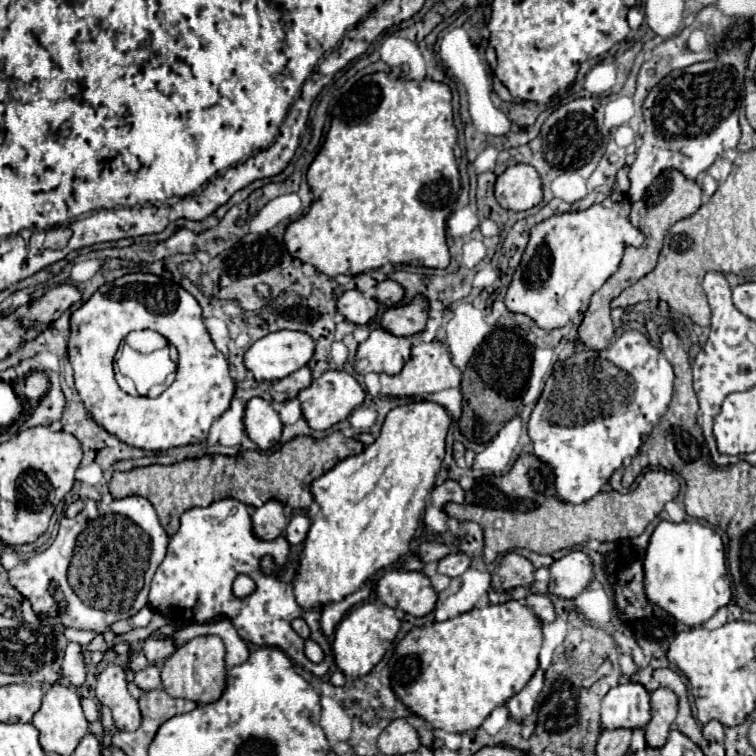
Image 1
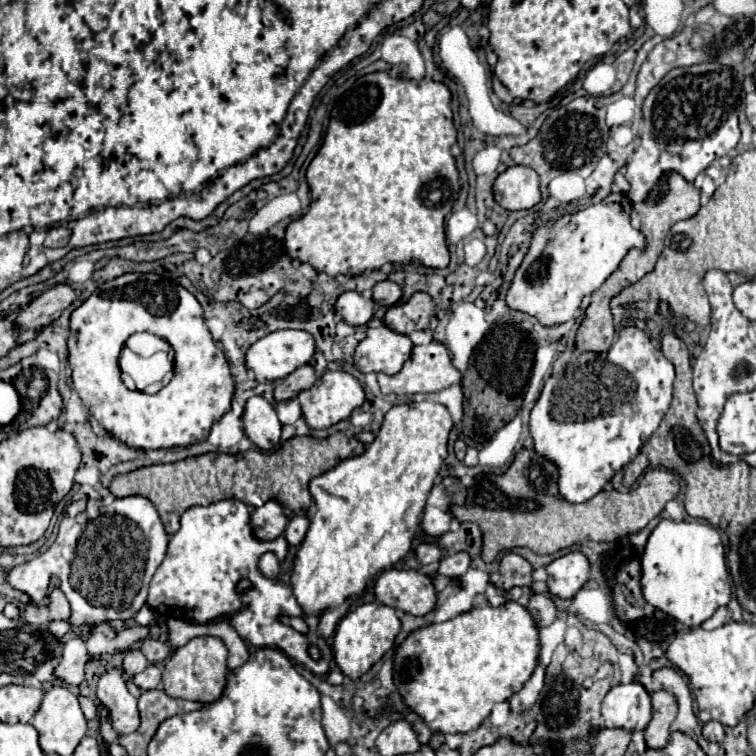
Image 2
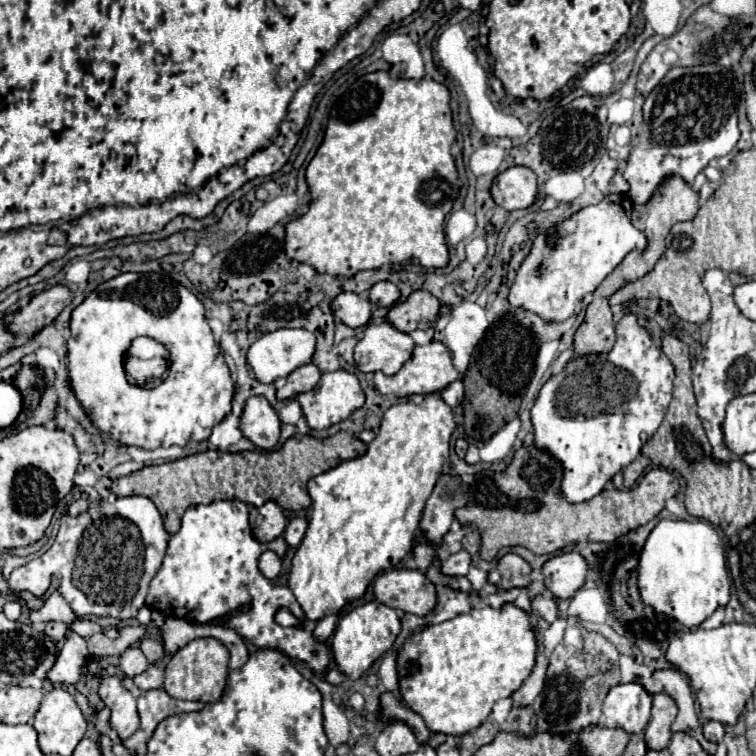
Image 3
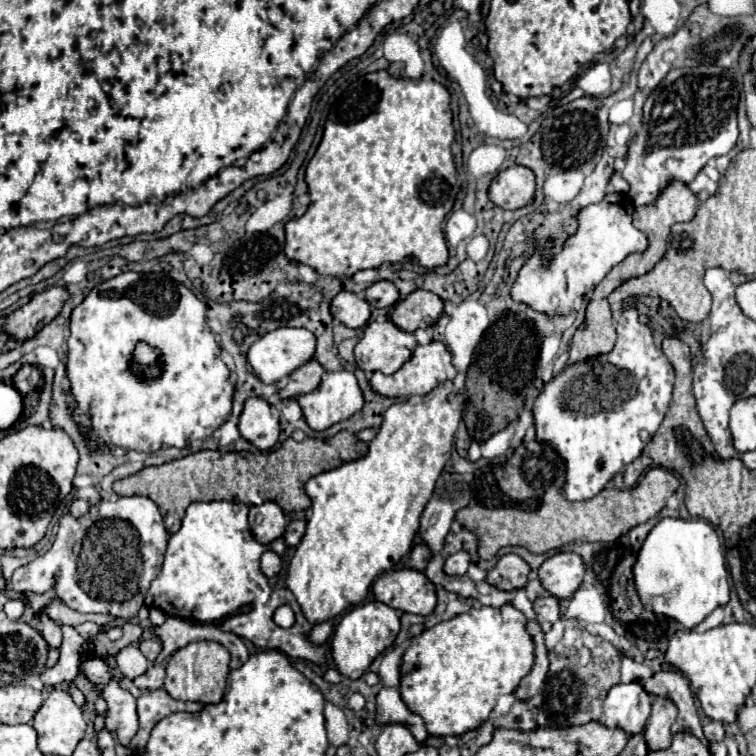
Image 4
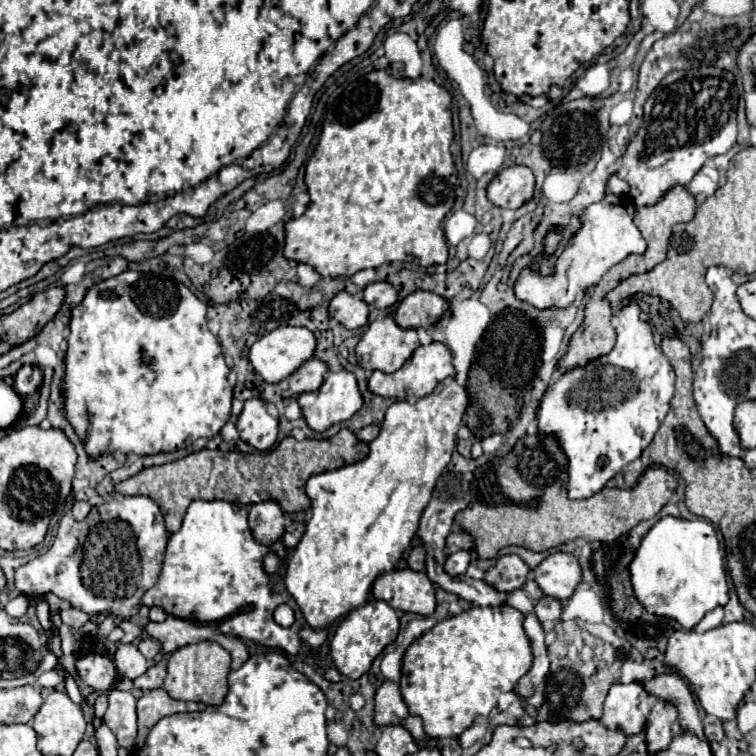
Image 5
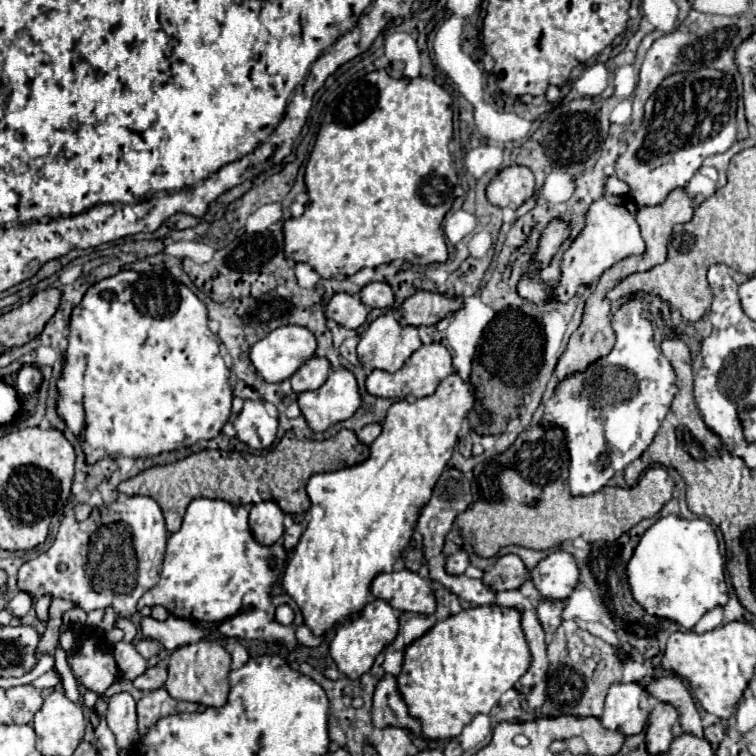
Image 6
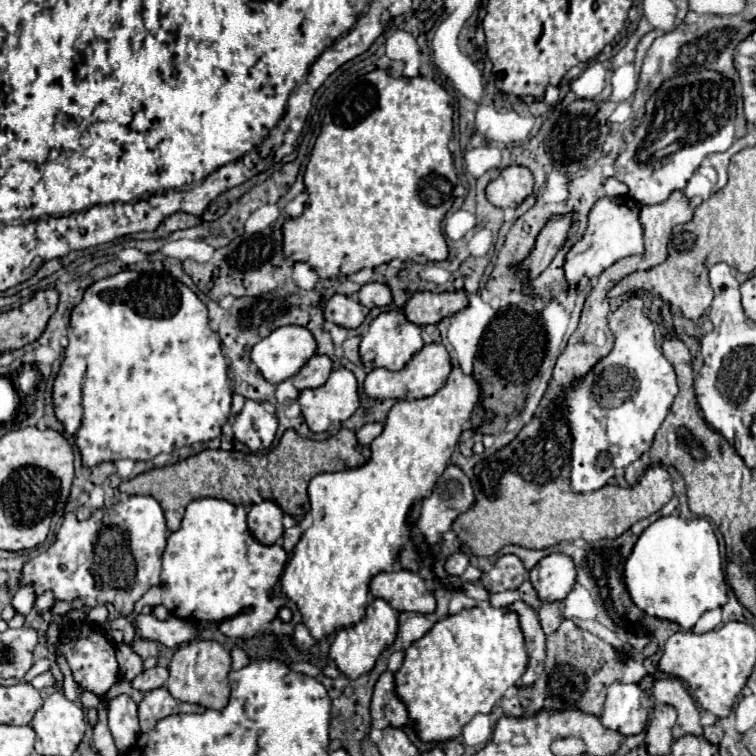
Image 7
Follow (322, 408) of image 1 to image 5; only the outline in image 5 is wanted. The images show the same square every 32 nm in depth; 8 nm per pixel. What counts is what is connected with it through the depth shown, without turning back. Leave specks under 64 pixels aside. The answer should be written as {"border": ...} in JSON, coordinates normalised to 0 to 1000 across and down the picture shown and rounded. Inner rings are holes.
{"border":[[[460,489],[434,492],[429,508],[418,519],[394,524],[399,550],[415,571],[429,571],[439,561],[466,553],[476,537],[479,524],[471,500]]]}

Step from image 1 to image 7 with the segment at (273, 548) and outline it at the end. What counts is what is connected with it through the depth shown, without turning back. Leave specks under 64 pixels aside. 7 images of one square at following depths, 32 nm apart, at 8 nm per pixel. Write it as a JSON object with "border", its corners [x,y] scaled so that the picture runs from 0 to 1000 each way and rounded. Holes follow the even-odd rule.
{"border":[[[262,659],[254,661],[246,672],[243,688],[238,701],[228,704],[222,712],[222,722],[214,733],[214,757],[212,767],[217,775],[201,775],[177,802],[177,810],[185,812],[190,802],[220,802],[225,812],[241,820],[275,820],[275,823],[299,823],[304,820],[304,841],[310,844],[331,844],[339,839],[365,839],[365,841],[381,841],[386,839],[389,828],[399,823],[399,815],[394,804],[389,802],[386,794],[381,791],[360,791],[357,780],[362,770],[368,770],[376,746],[381,735],[370,720],[349,722],[339,714],[333,714],[328,696],[325,696],[325,672],[323,669],[310,669],[299,661],[288,659]],[[378,802],[386,807],[386,820],[376,823],[368,817],[368,807]]]}

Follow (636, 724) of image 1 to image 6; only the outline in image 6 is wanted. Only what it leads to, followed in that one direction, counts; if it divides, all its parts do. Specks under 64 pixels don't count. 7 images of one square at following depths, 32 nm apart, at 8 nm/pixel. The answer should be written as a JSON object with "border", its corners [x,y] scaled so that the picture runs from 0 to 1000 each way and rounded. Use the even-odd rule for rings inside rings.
{"border":[[[810,905],[804,910],[799,944],[794,955],[804,966],[817,966],[825,974],[847,971],[854,960],[857,944],[868,933],[862,922],[847,905]]]}

